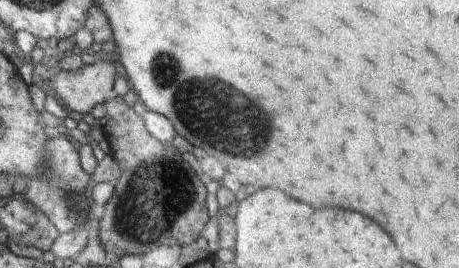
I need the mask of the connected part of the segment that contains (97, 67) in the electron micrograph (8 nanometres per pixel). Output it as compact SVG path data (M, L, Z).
M99 53L95 64L79 71L63 70L49 88L60 95L71 111L90 114L114 95L118 72L115 62Z

